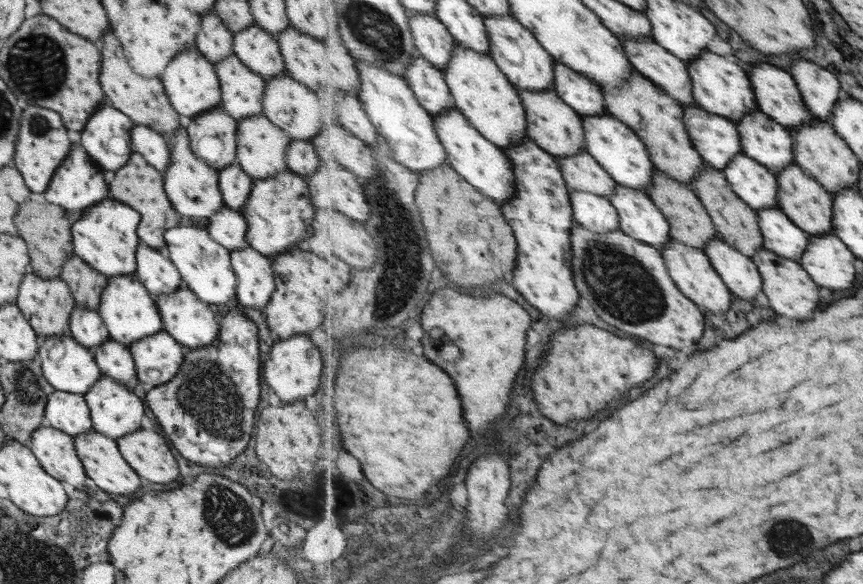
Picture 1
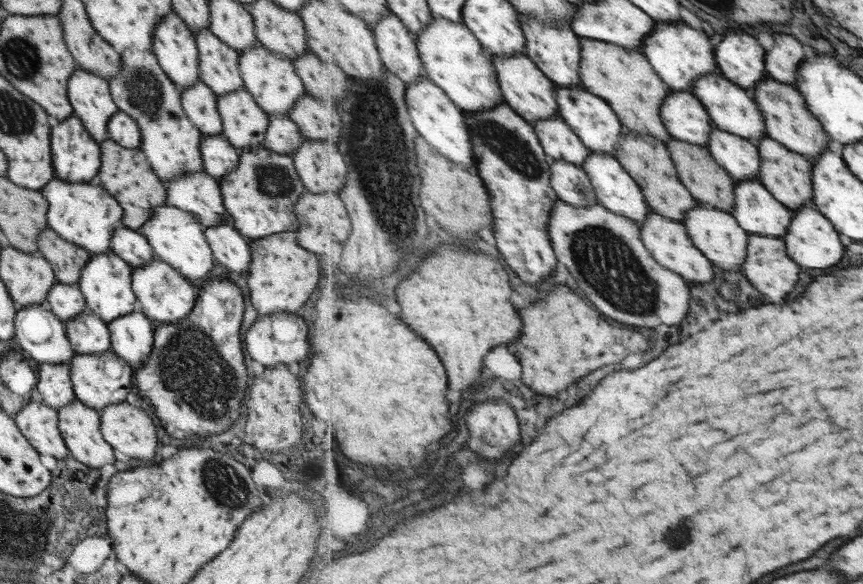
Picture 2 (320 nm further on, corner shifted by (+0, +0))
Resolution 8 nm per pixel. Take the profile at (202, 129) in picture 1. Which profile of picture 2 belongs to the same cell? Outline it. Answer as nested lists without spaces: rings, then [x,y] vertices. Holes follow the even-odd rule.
[[[195,82],[189,88],[180,91],[180,105],[185,113],[185,116],[190,120],[190,123],[202,135],[221,135],[222,124],[219,113],[216,109],[216,97],[211,89],[207,88],[203,82]]]

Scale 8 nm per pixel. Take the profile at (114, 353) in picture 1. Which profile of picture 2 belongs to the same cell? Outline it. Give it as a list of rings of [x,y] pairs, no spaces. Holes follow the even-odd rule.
[[[89,308],[63,323],[67,340],[75,354],[97,354],[110,350],[107,325]]]

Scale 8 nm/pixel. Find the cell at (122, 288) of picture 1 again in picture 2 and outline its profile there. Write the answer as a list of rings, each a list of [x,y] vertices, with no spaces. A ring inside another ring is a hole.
[[[112,252],[91,254],[81,267],[76,286],[83,295],[86,307],[104,323],[137,310],[136,298],[131,291],[132,268]]]

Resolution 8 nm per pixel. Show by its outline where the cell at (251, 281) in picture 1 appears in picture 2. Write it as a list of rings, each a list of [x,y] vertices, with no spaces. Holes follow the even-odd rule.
[[[228,215],[224,216],[224,221],[210,227],[204,227],[204,237],[213,253],[213,258],[223,264],[225,268],[233,270],[233,272],[247,272],[249,264],[249,247],[247,239],[242,234],[239,234],[231,225],[231,218]]]

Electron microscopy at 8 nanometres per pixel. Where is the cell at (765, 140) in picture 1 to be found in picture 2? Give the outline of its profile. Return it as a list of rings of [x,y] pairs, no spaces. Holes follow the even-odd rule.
[[[721,73],[701,78],[697,82],[697,86],[693,86],[689,91],[699,97],[700,101],[707,106],[717,128],[742,136],[756,144],[763,137],[767,137],[764,115],[760,111],[756,99],[749,90],[739,86],[737,83],[730,82]]]

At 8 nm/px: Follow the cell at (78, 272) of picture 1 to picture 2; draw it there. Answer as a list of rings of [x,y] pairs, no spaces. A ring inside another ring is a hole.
[[[47,228],[36,238],[37,252],[50,264],[57,282],[77,284],[81,267],[89,260],[90,253],[80,246],[67,242]]]

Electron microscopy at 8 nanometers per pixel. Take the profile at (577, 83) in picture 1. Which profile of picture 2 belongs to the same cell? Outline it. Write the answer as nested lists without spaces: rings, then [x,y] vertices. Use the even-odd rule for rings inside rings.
[[[520,14],[521,24],[524,28],[525,37],[528,40],[528,55],[538,67],[556,84],[557,87],[584,87],[581,81],[580,64],[582,59],[582,47],[578,34],[572,30],[569,22],[557,24],[537,23],[529,15]]]

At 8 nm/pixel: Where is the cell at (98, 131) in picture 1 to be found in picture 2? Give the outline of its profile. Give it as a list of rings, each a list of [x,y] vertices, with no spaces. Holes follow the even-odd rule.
[[[77,67],[69,76],[66,95],[75,115],[97,144],[107,138],[106,122],[118,108],[113,104],[108,82]]]

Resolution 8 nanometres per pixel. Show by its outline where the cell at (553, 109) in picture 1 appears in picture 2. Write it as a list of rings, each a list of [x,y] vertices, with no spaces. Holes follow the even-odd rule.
[[[528,54],[515,57],[493,56],[493,61],[495,61],[497,75],[500,76],[504,99],[517,111],[517,114],[532,124],[553,117],[561,117],[560,105],[556,99],[556,84],[544,74],[532,58],[529,58]]]

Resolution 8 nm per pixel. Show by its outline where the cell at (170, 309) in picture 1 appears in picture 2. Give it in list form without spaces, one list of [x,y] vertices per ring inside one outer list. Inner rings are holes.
[[[153,258],[147,264],[132,269],[131,291],[135,295],[137,310],[157,323],[174,323],[185,318],[195,302],[195,288],[166,262]]]

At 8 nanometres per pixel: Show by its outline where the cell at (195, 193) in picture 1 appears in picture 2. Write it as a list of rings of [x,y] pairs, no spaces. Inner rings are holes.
[[[123,50],[119,74],[108,82],[113,104],[132,118],[139,129],[141,146],[148,165],[163,183],[185,173],[203,171],[199,146],[202,134],[190,123],[180,105],[180,91],[165,76],[152,52]]]

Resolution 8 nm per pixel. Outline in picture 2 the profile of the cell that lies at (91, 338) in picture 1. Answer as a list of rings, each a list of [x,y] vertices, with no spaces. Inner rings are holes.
[[[56,282],[46,294],[45,306],[63,323],[86,308],[86,302],[76,284]]]

